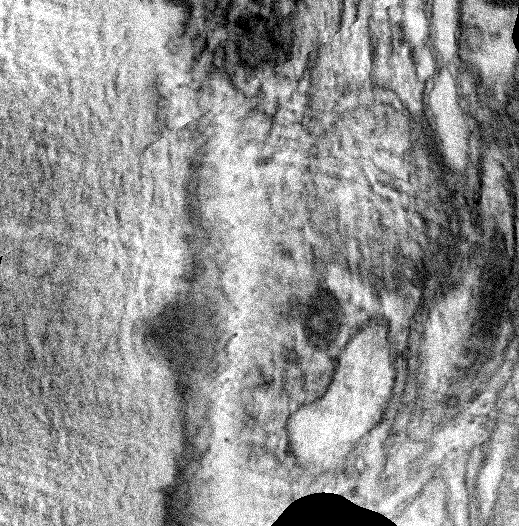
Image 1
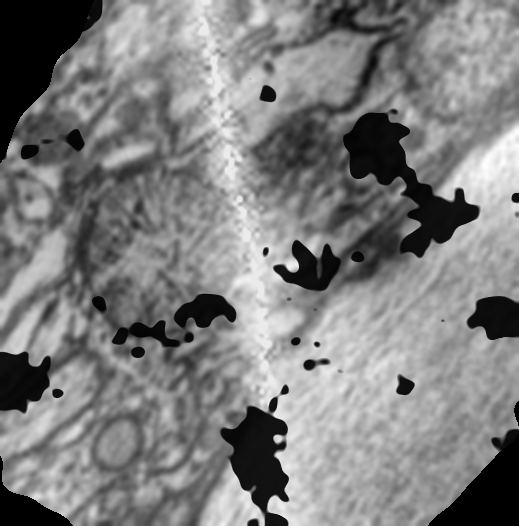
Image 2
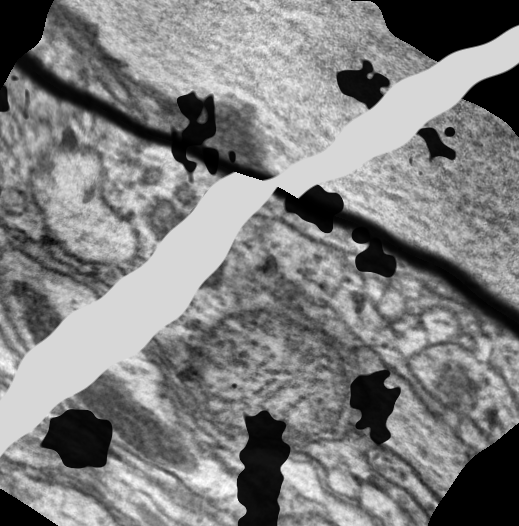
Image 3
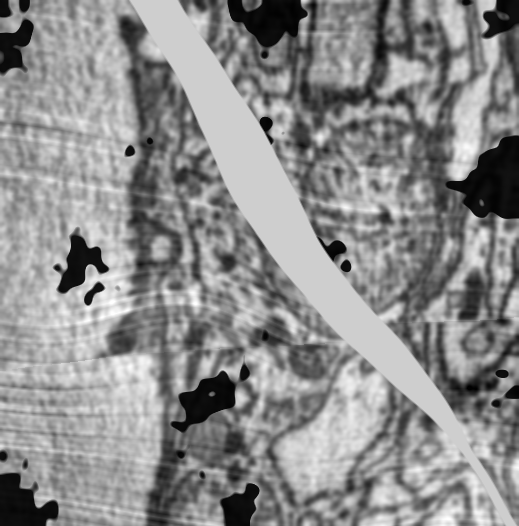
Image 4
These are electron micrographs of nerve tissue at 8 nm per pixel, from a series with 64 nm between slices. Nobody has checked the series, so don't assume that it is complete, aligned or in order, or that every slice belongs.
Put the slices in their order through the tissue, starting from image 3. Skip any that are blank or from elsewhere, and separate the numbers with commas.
3, 1, 4, 2

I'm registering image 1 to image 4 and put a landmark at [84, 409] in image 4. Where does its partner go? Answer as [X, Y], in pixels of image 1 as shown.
[88, 397]

